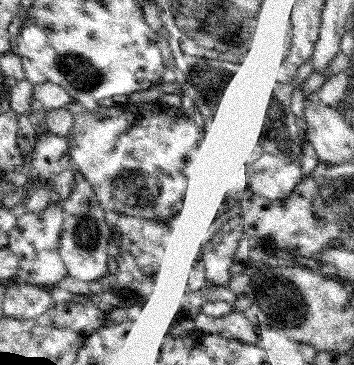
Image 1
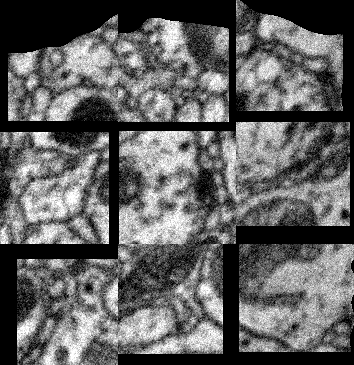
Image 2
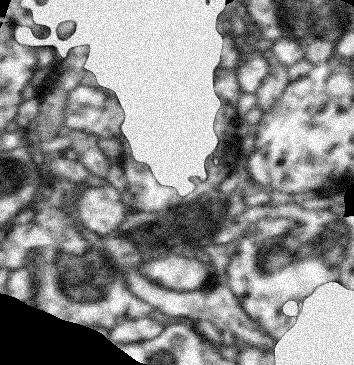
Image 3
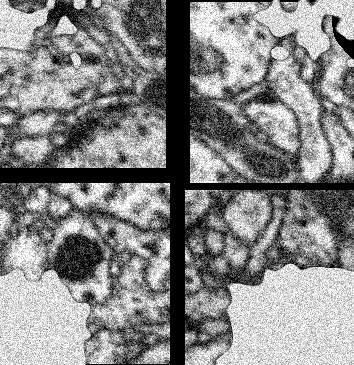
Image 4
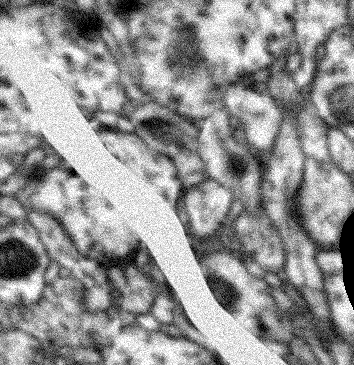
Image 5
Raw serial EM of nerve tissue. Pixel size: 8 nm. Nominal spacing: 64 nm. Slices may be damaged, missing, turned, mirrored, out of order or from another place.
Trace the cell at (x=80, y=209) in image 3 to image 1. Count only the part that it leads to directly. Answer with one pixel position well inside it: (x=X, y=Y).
(x=277, y=176)

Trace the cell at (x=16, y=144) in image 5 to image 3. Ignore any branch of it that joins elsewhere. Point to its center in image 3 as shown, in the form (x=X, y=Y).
(x=274, y=80)

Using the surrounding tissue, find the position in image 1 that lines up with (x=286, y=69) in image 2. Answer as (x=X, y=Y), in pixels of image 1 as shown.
(x=32, y=19)

